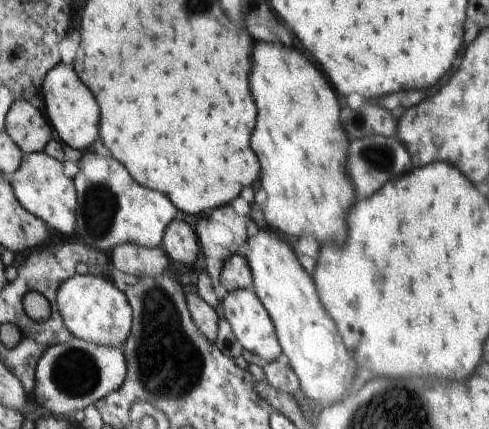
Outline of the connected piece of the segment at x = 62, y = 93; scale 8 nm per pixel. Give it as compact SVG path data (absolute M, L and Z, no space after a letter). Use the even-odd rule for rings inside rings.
M58 63L51 68L42 83L43 106L49 123L58 133L59 141L76 150L92 150L92 144L98 140L98 122L100 110L92 92L78 80L73 65Z

